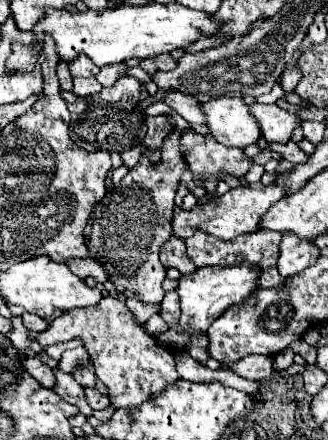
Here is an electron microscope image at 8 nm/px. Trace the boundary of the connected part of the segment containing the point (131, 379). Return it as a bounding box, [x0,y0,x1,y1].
[36,296,176,408]

